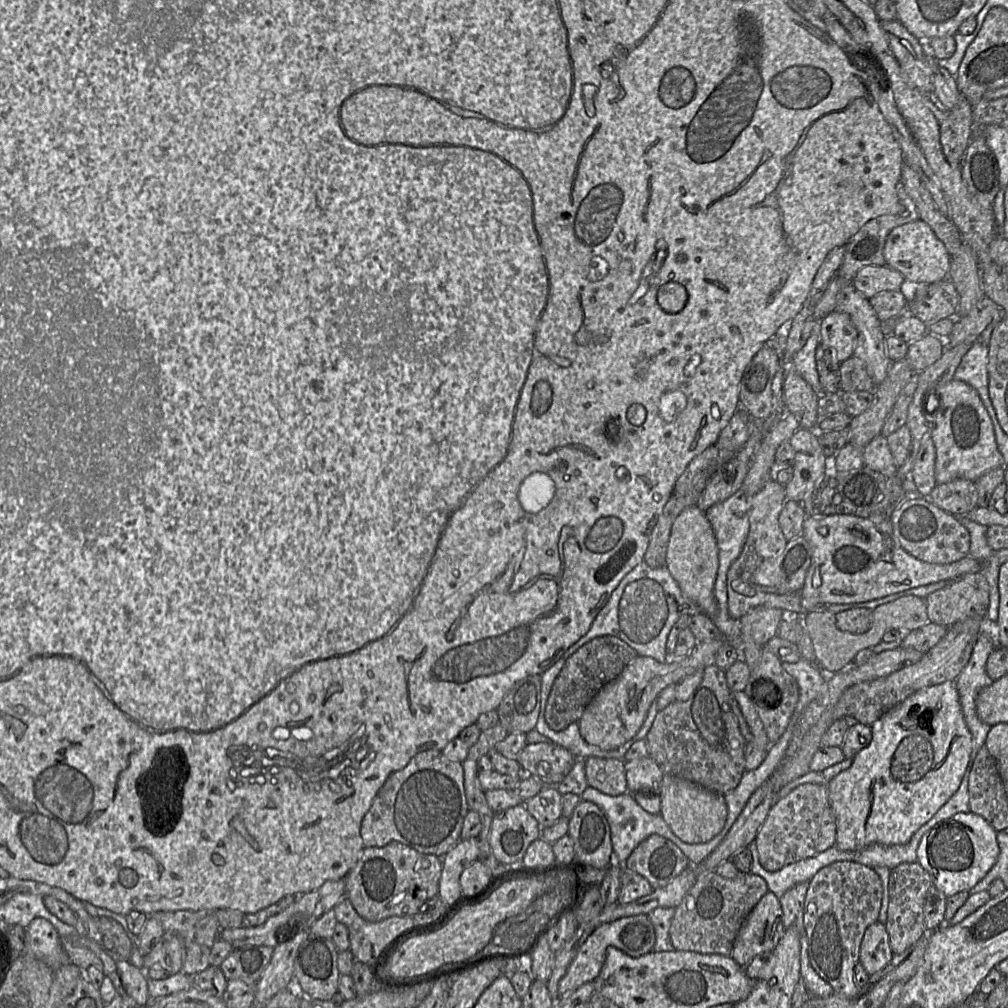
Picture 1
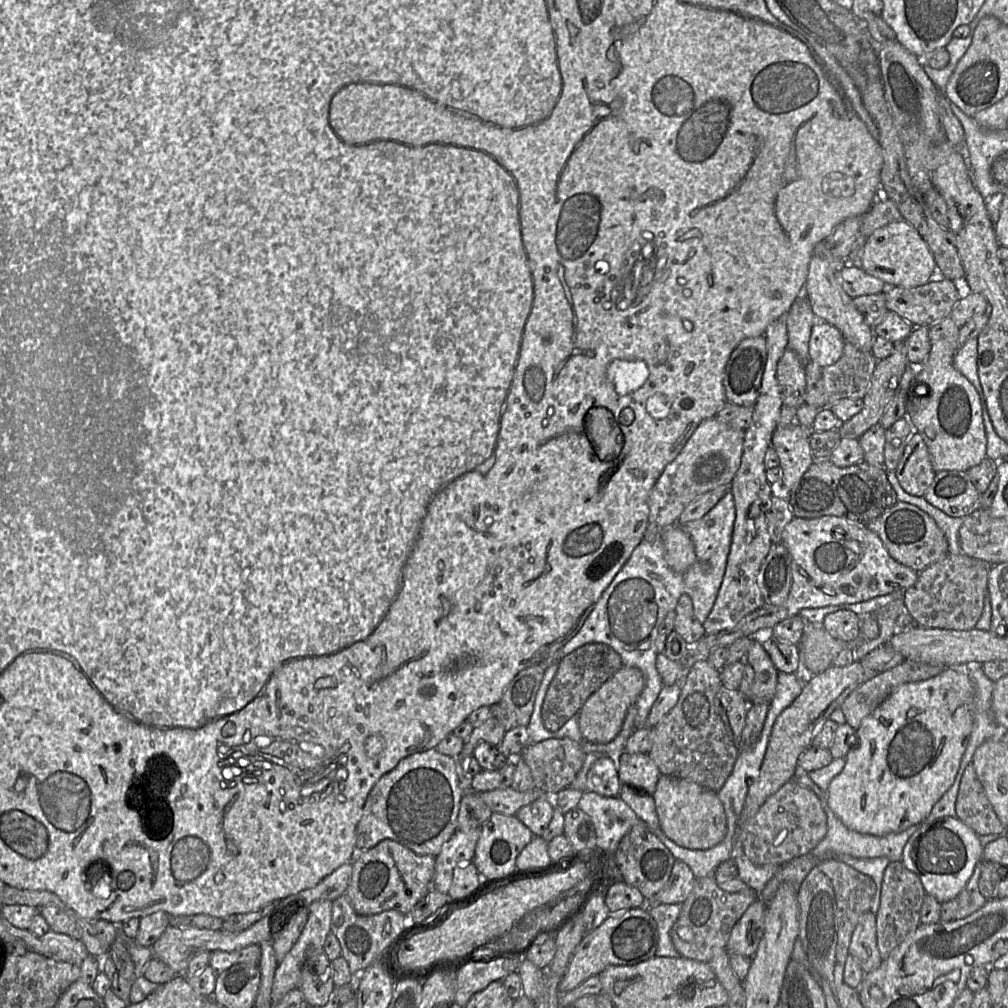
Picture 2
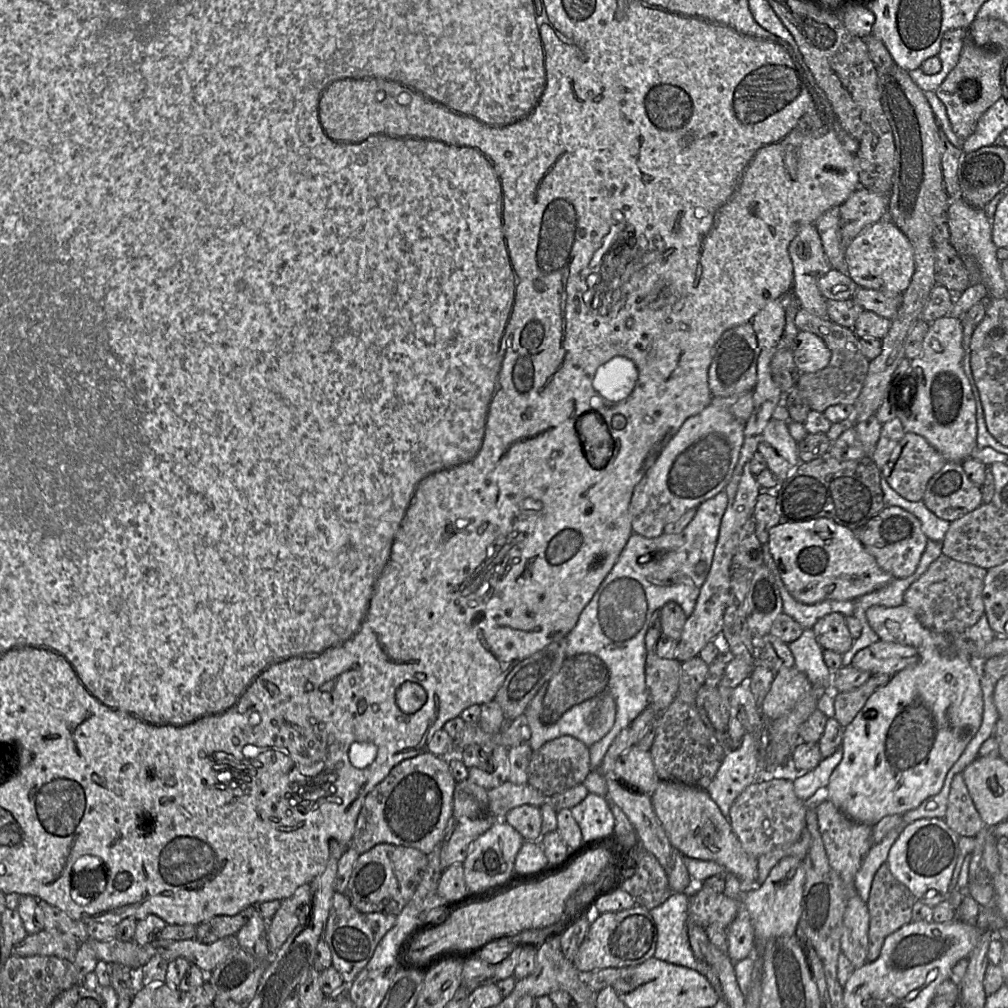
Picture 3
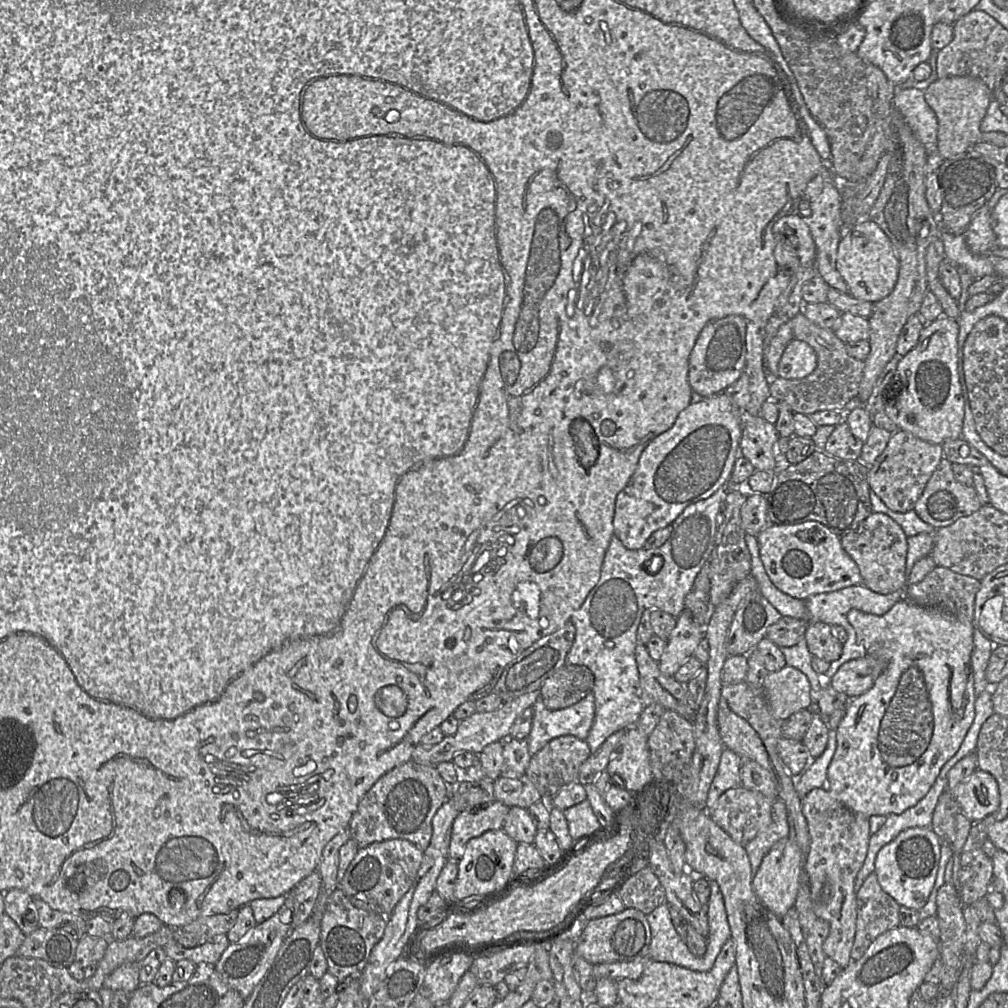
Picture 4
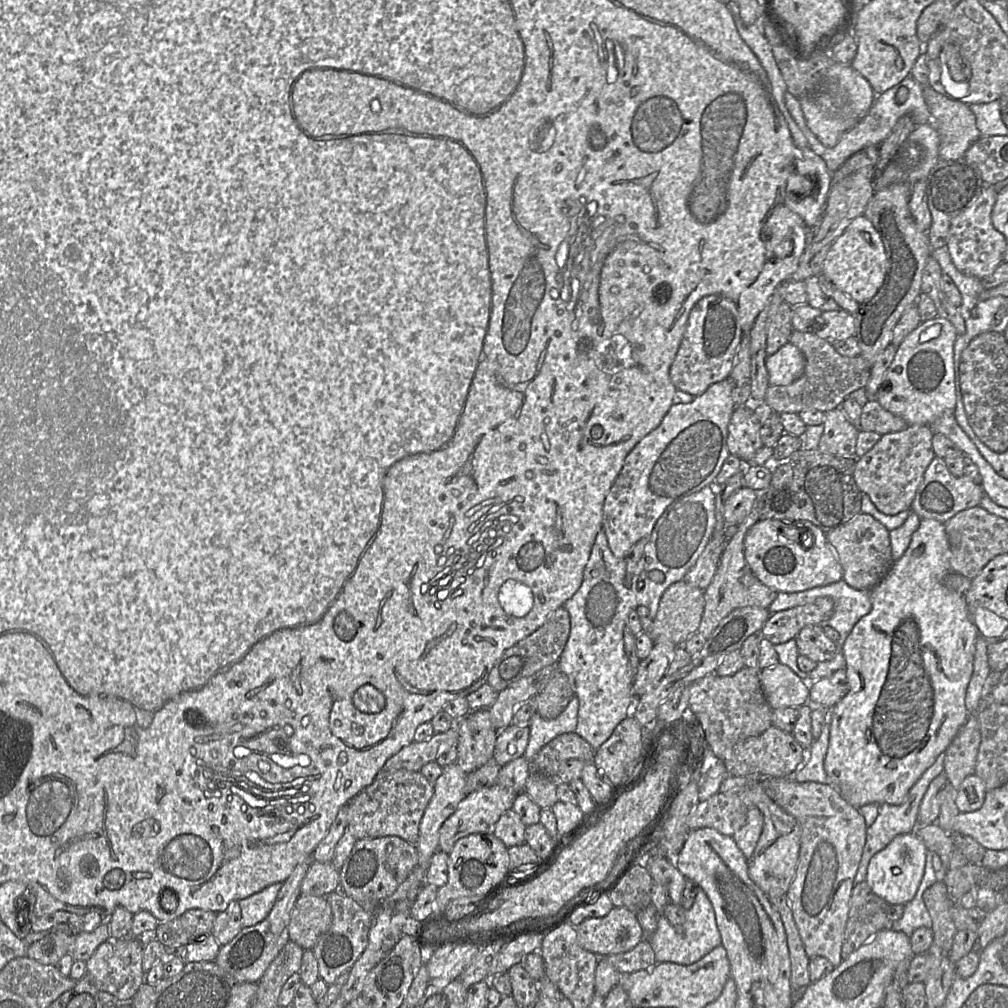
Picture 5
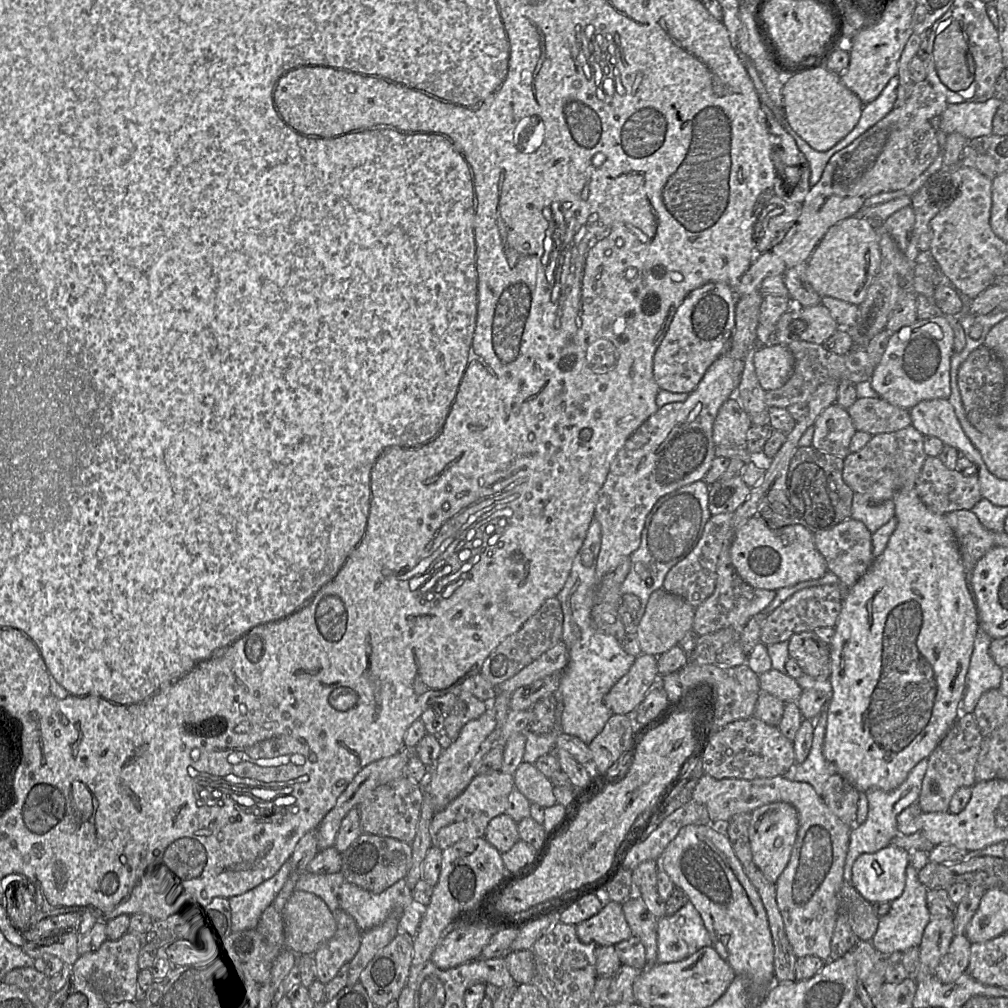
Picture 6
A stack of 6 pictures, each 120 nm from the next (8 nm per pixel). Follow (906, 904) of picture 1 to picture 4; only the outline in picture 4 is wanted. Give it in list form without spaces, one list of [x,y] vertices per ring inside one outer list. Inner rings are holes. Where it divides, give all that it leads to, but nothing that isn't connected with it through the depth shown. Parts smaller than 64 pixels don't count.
[[[876,873],[870,874],[857,892],[857,922],[851,950],[852,960],[860,959],[877,937],[900,926],[900,908],[901,905],[882,889]]]

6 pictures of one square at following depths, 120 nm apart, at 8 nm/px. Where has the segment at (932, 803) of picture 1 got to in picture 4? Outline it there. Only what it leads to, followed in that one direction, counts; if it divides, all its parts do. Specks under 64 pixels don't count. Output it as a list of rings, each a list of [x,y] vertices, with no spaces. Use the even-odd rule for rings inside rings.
[[[906,599],[898,601],[883,615],[868,614],[852,609],[848,613],[848,620],[856,630],[857,641],[865,649],[865,655],[877,661],[885,662],[885,669],[877,677],[873,686],[865,693],[850,699],[846,705],[846,712],[836,731],[836,750],[827,770],[828,791],[843,805],[853,812],[870,817],[872,815],[900,814],[917,804],[929,791],[940,773],[943,765],[953,757],[960,748],[975,717],[976,694],[974,676],[971,666],[973,648],[973,622],[959,619],[942,609],[930,609],[916,605]]]

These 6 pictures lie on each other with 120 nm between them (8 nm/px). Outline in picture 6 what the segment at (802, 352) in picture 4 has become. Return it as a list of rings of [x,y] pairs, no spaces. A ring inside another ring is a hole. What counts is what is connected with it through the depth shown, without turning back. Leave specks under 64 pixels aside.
[[[785,345],[756,348],[753,362],[759,383],[765,391],[779,389],[793,373],[794,358]]]

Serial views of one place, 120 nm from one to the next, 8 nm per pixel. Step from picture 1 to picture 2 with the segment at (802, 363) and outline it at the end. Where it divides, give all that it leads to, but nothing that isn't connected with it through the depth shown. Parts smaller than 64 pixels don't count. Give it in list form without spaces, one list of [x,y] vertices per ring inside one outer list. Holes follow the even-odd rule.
[[[800,293],[784,316],[788,331],[788,348],[794,351],[803,363],[810,361],[809,340],[812,328],[818,319],[814,315],[804,293]]]

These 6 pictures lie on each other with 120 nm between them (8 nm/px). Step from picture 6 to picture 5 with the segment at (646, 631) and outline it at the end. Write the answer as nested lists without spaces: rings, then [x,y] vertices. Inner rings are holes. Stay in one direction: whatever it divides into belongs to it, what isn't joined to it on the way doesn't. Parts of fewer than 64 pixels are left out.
[[[681,580],[663,593],[647,633],[654,643],[671,641],[682,645],[696,633],[704,612],[704,591]]]

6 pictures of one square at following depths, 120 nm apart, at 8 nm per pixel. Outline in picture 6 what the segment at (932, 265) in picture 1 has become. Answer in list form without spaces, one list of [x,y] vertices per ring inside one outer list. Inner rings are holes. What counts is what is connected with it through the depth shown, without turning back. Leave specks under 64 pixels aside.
[[[851,217],[840,221],[827,231],[807,261],[806,277],[821,297],[829,296],[860,305],[865,300],[867,291],[879,271],[880,263],[880,246],[873,221]]]

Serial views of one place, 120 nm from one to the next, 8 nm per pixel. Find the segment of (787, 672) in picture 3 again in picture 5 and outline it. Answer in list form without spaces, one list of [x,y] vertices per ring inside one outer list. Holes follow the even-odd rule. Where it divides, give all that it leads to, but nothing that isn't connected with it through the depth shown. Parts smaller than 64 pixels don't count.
[[[783,664],[762,670],[760,682],[766,701],[772,709],[799,708],[809,700],[809,687]]]

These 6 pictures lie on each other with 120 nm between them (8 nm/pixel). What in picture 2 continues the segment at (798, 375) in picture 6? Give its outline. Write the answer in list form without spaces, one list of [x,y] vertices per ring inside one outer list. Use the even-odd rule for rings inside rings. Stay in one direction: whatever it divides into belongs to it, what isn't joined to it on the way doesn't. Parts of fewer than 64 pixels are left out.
[[[845,341],[839,360],[830,366],[822,367],[828,406],[841,399],[863,399],[877,361],[871,352],[863,352]]]

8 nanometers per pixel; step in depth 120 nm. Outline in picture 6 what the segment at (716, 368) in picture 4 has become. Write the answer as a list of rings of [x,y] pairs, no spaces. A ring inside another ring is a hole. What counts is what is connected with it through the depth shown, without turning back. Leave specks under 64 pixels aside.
[[[708,282],[686,296],[653,357],[653,375],[660,389],[689,394],[710,365],[730,349],[736,300],[733,288],[723,282]]]

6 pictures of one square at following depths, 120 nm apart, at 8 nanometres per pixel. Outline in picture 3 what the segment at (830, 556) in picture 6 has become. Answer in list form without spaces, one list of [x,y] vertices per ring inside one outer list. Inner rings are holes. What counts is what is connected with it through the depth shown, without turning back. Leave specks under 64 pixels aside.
[[[887,506],[865,525],[853,531],[864,548],[875,557],[880,568],[894,579],[903,579],[915,572],[928,542],[920,520],[897,506]]]

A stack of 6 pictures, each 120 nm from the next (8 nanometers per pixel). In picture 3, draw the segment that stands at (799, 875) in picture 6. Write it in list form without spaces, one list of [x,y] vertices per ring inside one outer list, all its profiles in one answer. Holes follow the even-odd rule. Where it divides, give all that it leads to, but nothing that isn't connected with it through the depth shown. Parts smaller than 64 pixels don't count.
[[[826,798],[817,803],[815,811],[830,866],[845,885],[852,884],[855,887],[855,875],[872,847],[872,826],[852,820]],[[853,895],[846,907],[841,936],[841,953],[855,968],[867,963],[870,915],[867,904],[859,895]]]

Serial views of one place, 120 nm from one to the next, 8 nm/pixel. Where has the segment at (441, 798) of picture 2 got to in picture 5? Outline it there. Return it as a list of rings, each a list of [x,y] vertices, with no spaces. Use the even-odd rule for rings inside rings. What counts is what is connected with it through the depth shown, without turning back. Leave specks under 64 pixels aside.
[[[381,770],[374,781],[346,805],[348,829],[356,839],[398,836],[416,845],[419,825],[433,793],[433,784],[420,771]]]

